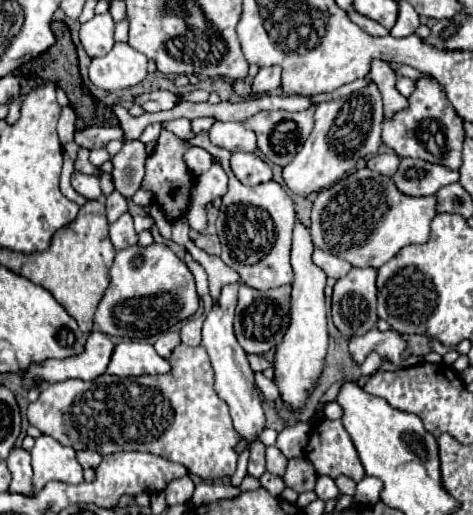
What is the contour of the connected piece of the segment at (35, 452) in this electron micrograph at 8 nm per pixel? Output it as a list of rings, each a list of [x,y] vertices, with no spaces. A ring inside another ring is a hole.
[[[48,434],[36,438],[32,452],[34,468],[34,490],[38,492],[50,480],[60,480],[68,484],[82,482],[82,466],[74,456],[74,448],[62,446]]]

